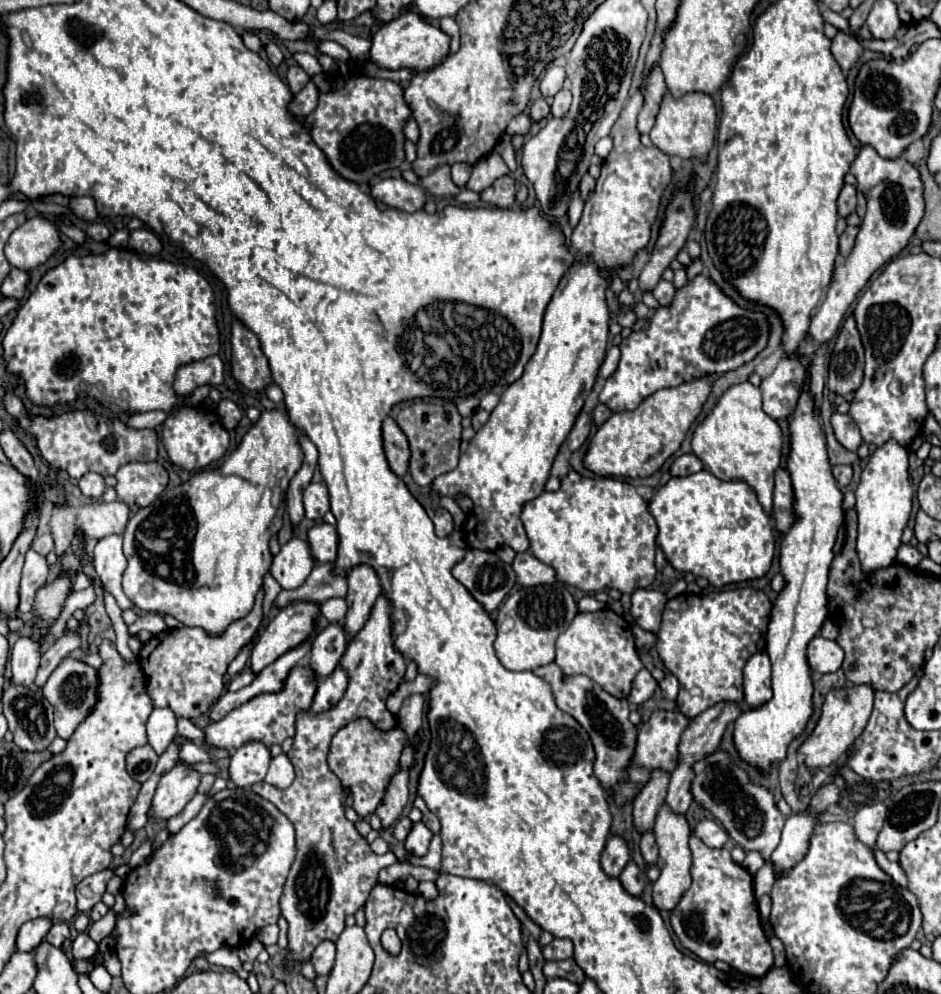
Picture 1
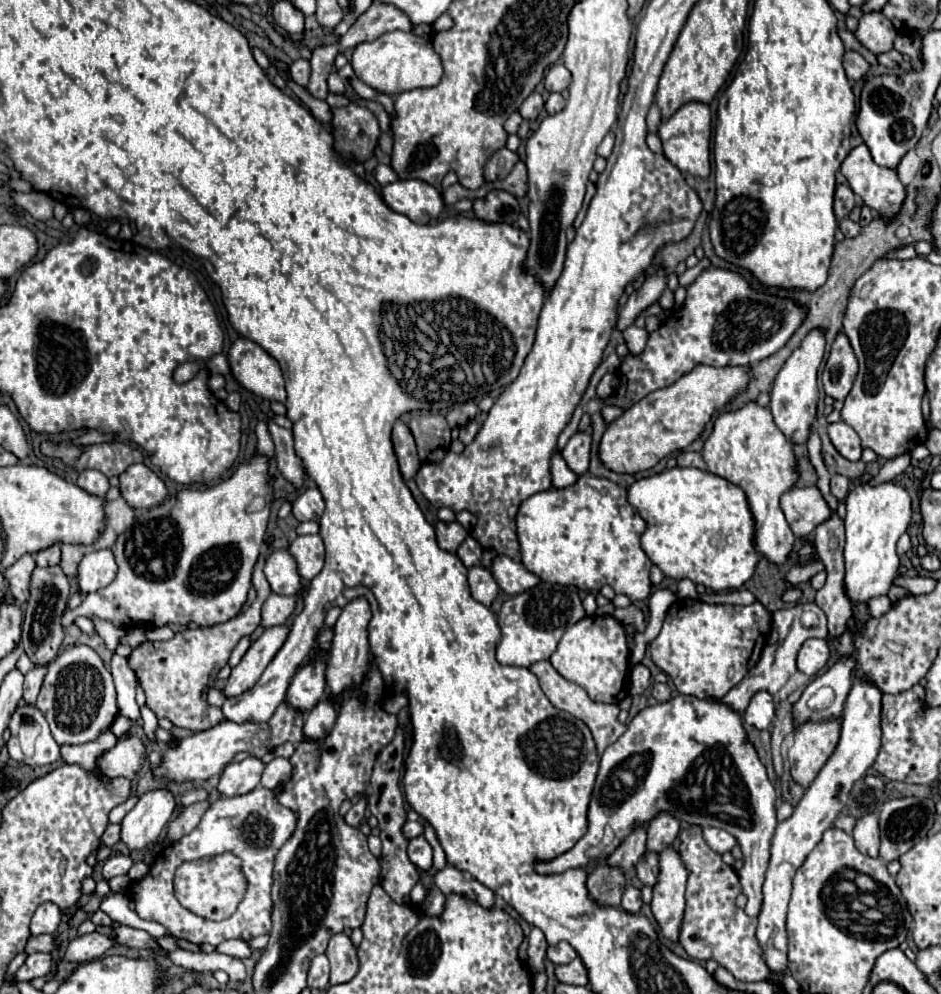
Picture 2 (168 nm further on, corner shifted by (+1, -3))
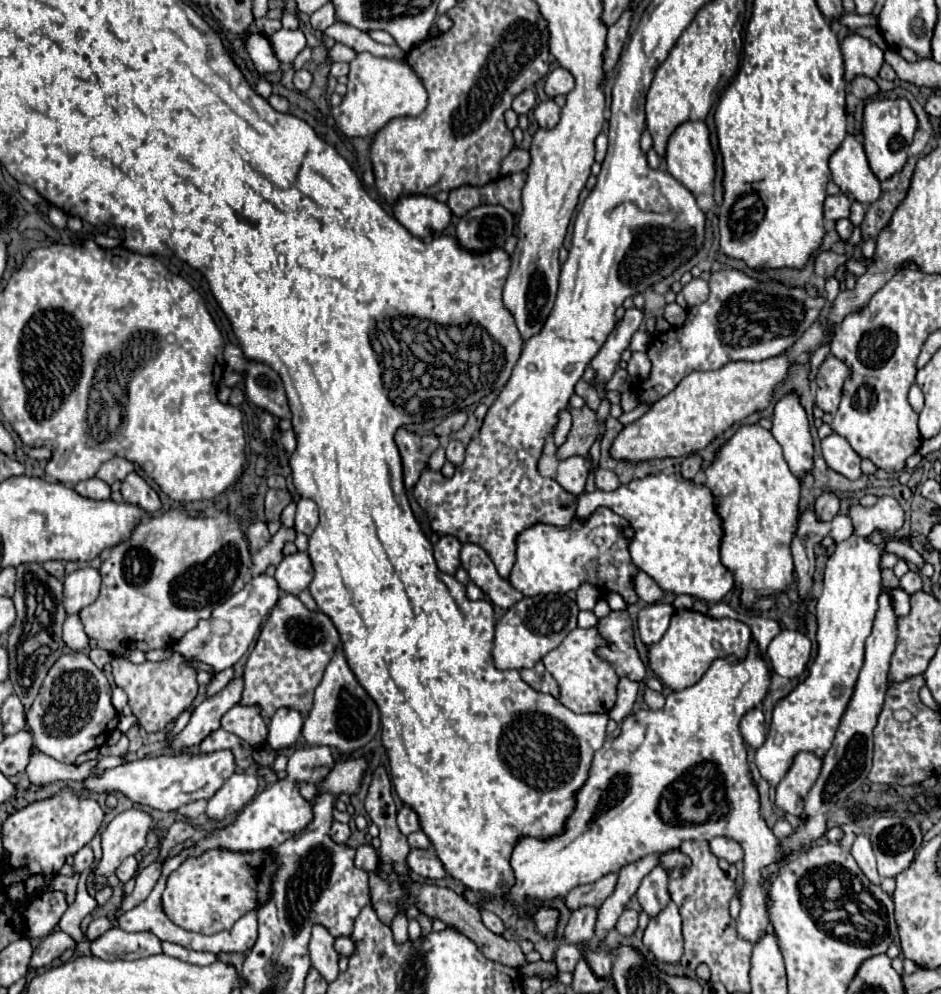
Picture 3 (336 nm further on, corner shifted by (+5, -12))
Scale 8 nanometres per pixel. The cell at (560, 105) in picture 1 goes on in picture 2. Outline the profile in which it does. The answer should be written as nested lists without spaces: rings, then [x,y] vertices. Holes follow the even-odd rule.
[[[551,93],[549,99],[547,99],[547,103],[545,103],[547,113],[549,113],[549,115],[555,115],[555,113],[559,113],[563,107],[565,107],[565,99],[561,97],[561,93]]]

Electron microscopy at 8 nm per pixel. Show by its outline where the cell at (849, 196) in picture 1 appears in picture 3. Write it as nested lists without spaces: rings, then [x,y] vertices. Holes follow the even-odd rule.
[[[837,194],[837,196],[827,196],[825,200],[825,218],[827,220],[841,220],[841,218],[849,218],[849,198],[845,194]]]

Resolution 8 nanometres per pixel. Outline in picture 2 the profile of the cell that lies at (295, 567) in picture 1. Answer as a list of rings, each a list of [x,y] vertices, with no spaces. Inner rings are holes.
[[[287,549],[273,551],[267,557],[265,569],[263,569],[271,591],[277,595],[293,595],[301,587],[301,577],[295,567],[295,559],[289,555]]]

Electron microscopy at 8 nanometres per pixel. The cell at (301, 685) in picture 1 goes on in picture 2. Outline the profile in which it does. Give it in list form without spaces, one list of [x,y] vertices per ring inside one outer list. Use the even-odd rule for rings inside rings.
[[[287,703],[279,705],[273,717],[267,723],[233,723],[225,721],[209,731],[195,733],[191,737],[179,739],[161,757],[161,763],[151,767],[151,773],[155,779],[169,779],[173,783],[185,783],[185,781],[207,781],[213,775],[221,775],[221,771],[233,761],[233,757],[241,751],[247,751],[249,755],[263,757],[267,751],[273,751],[281,743],[291,741],[293,745],[303,741],[303,713],[291,709]]]

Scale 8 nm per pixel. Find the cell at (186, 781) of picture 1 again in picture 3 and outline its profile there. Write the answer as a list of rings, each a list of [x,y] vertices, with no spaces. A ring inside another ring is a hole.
[[[131,808],[121,814],[117,814],[103,832],[103,860],[99,862],[95,876],[97,876],[97,888],[101,888],[105,882],[111,886],[117,886],[119,880],[115,876],[115,868],[127,858],[135,856],[139,850],[147,844],[147,834],[151,832],[153,818],[149,812]]]

